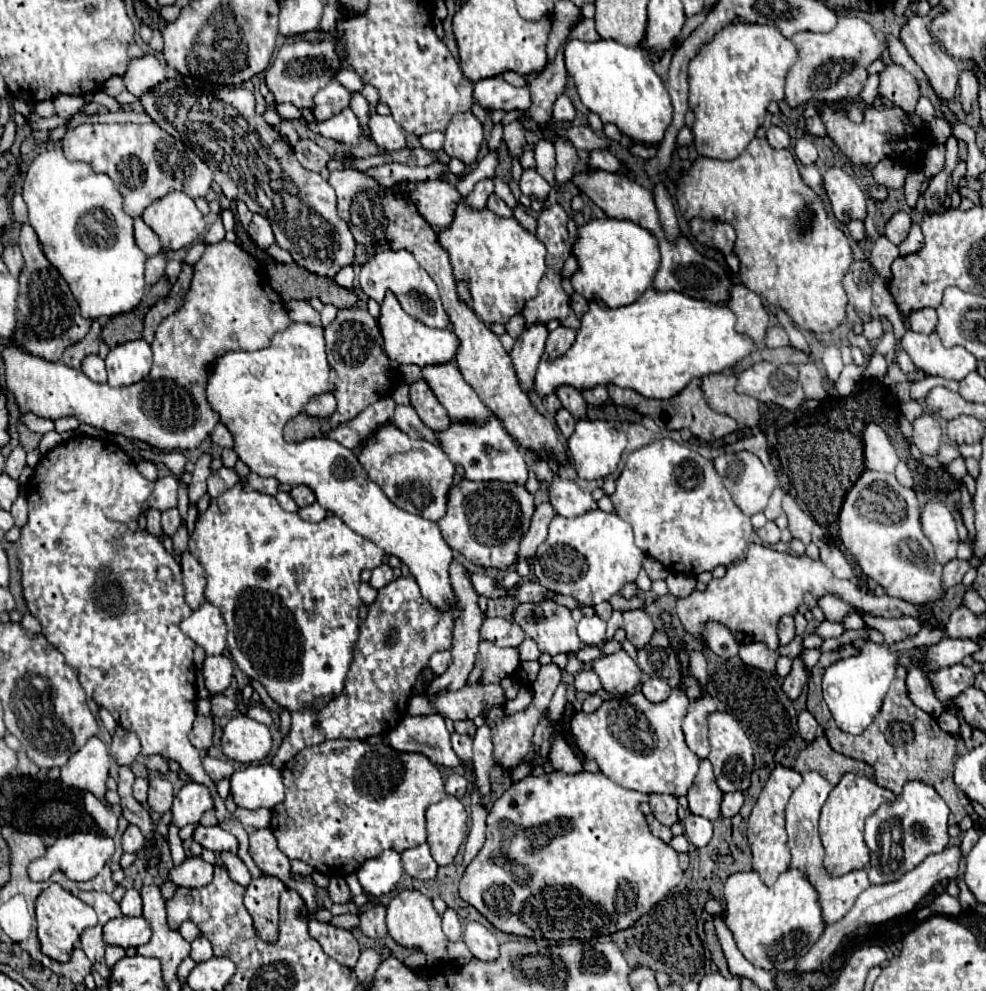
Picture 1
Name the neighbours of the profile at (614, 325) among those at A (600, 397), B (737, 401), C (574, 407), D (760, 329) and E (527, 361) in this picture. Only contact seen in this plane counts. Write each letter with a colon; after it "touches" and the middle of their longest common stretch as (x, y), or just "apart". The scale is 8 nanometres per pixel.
A: touches (594, 385)
B: touches (715, 372)
C: touches (568, 384)
D: touches (739, 329)
E: touches (536, 373)

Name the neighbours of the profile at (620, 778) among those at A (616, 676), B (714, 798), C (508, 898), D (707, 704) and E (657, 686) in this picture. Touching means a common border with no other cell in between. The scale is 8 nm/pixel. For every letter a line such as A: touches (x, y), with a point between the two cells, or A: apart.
A: touches (625, 694)
B: touches (694, 777)
C: touches (619, 784)
D: touches (682, 721)
E: touches (651, 700)

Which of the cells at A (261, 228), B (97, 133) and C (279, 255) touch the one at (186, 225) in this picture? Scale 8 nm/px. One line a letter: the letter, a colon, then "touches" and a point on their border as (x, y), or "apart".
A: apart
B: touches (166, 194)
C: apart

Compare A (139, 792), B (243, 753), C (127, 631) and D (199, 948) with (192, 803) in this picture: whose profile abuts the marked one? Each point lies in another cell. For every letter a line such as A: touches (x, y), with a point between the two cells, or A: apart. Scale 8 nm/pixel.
A: apart
B: apart
C: touches (205, 785)
D: apart

